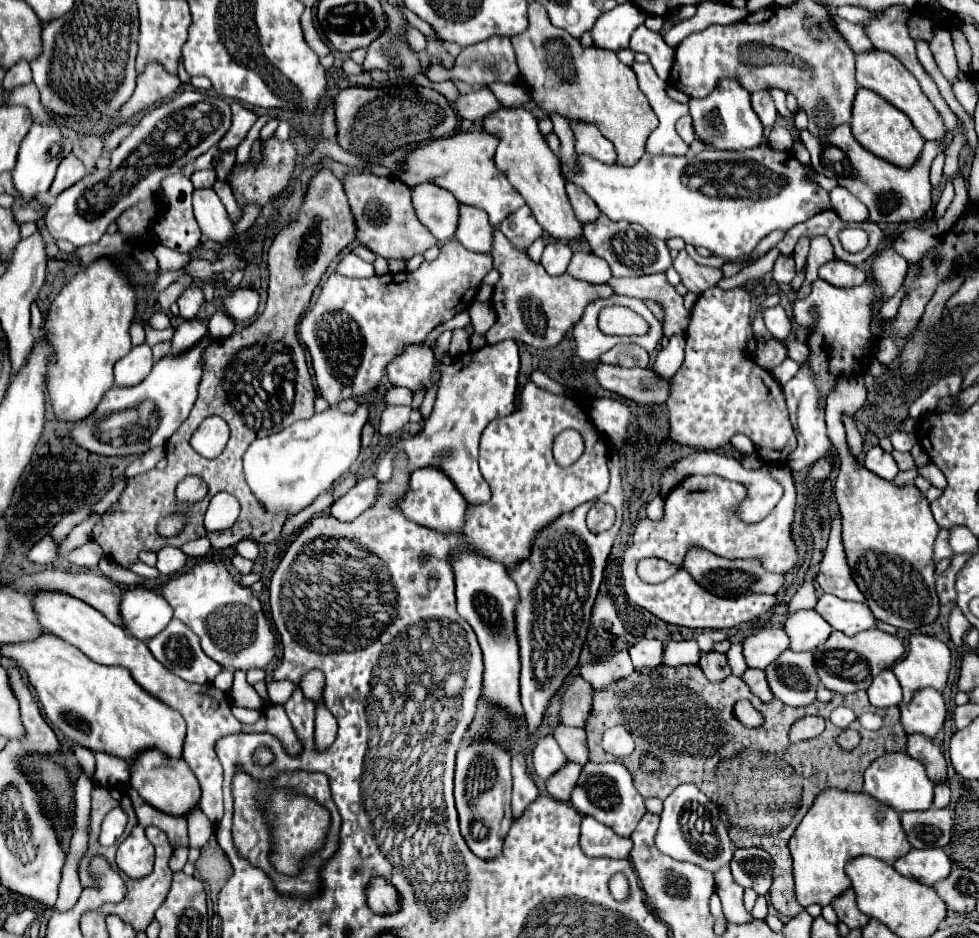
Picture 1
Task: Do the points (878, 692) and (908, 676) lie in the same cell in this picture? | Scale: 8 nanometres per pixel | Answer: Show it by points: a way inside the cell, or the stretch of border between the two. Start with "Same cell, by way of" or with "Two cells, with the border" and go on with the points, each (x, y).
Two cells, with the border (892, 669), (893, 673), (895, 673), (895, 675), (897, 676), (897, 679), (899, 680), (899, 683), (902, 687), (902, 702)

